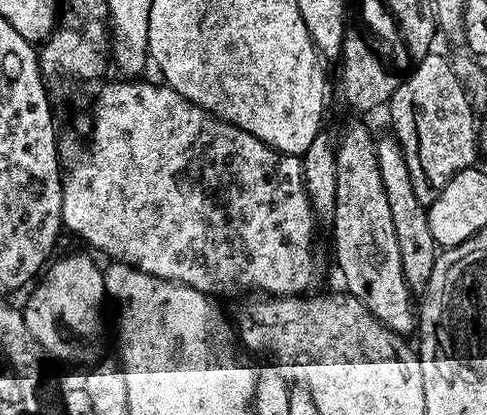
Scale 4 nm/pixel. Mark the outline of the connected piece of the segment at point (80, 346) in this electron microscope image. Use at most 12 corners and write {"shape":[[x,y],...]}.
{"shape":[[55,262],[23,305],[50,359],[77,362],[101,326],[105,276]]}

